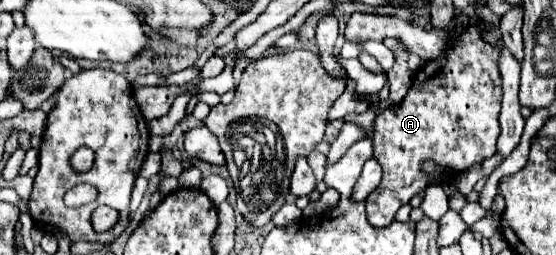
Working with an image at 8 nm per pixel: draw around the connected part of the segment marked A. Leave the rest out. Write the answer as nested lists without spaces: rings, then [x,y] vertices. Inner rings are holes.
[[[473,19],[465,33],[445,47],[439,59],[427,61],[421,71],[415,75],[413,87],[405,95],[405,99],[395,109],[385,109],[377,115],[373,125],[373,145],[375,159],[383,167],[383,181],[379,187],[367,197],[367,219],[375,227],[387,227],[393,223],[395,213],[401,205],[409,203],[421,189],[425,189],[431,181],[421,171],[421,163],[431,159],[445,169],[447,175],[457,175],[461,171],[471,169],[473,165],[485,161],[487,157],[497,153],[497,137],[499,137],[499,109],[501,109],[501,77],[497,69],[501,51],[487,45],[481,39],[481,25]]]

